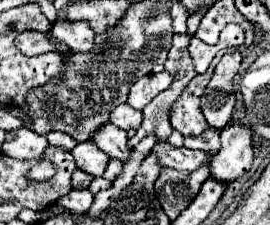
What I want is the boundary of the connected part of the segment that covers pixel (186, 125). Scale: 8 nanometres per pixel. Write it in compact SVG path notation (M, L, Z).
M212 73L196 75L192 79L192 83L188 83L184 93L178 97L178 101L172 105L170 123L172 123L172 127L176 131L180 131L186 137L198 137L208 129L206 119L204 119L204 115L200 111L198 81L210 81L210 77L212 77Z

